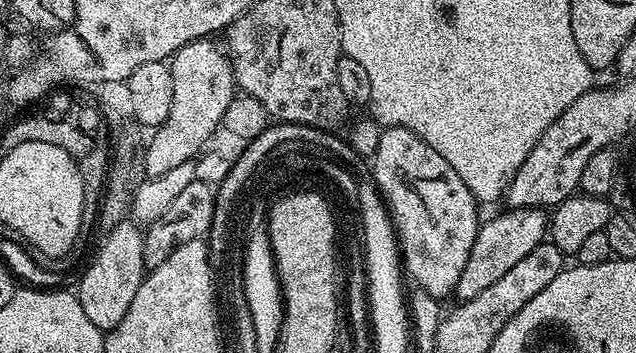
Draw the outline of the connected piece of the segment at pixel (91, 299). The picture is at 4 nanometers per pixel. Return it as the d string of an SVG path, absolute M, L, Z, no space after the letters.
M128 218L110 228L104 236L107 237L100 242L91 265L79 280L77 295L81 310L85 310L85 318L101 330L110 330L125 316L133 294L137 294L143 281L143 232L134 219Z

